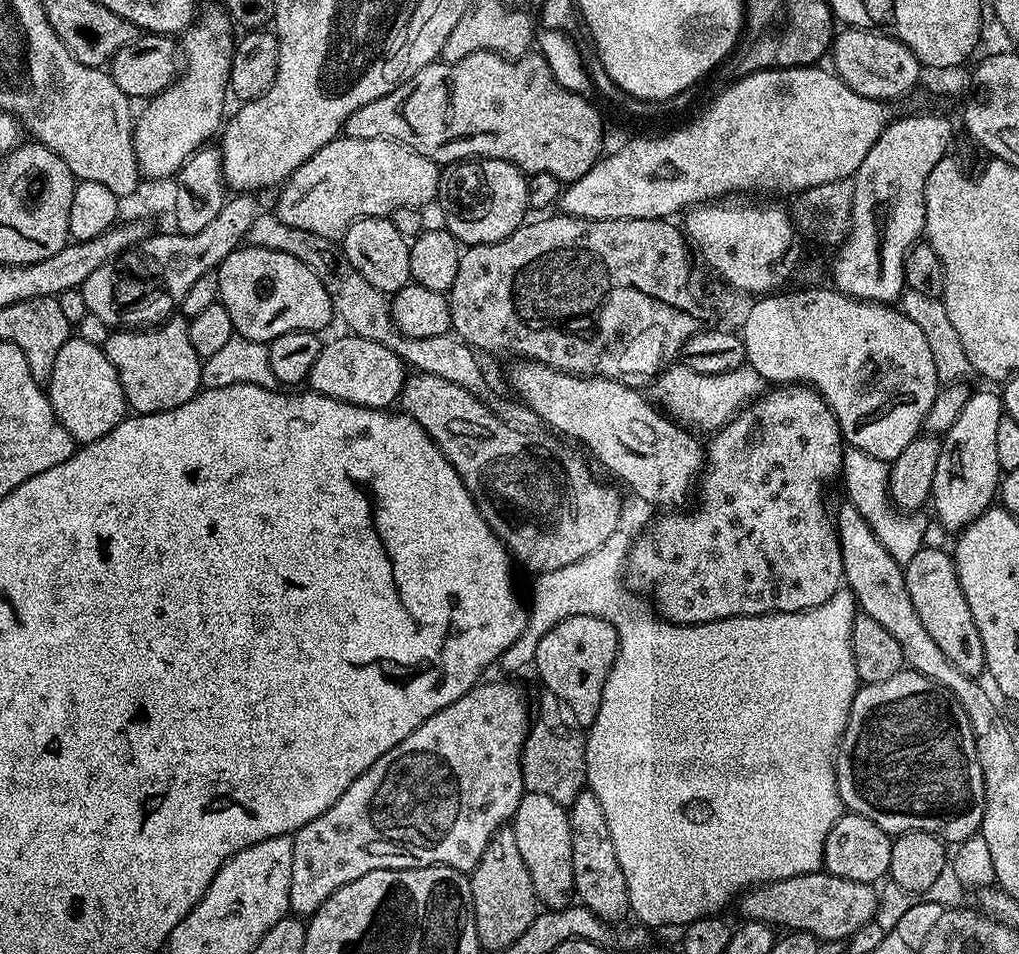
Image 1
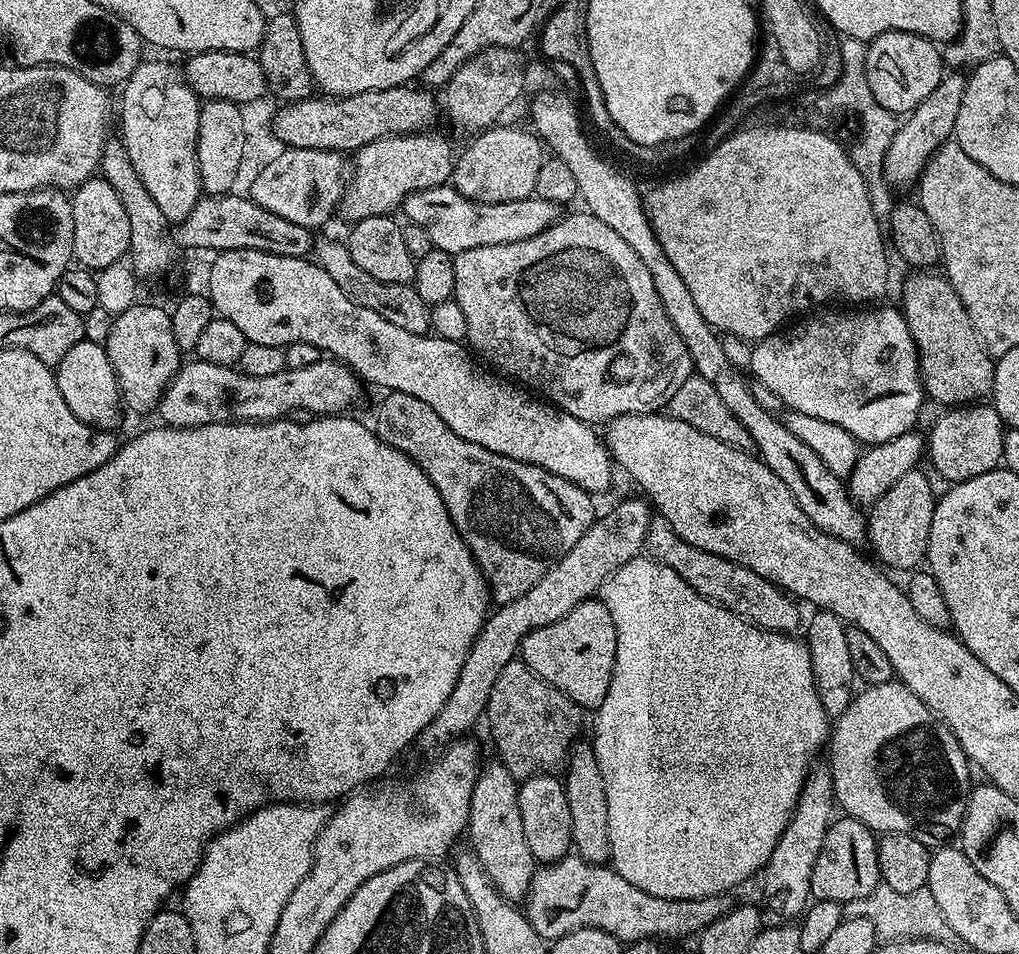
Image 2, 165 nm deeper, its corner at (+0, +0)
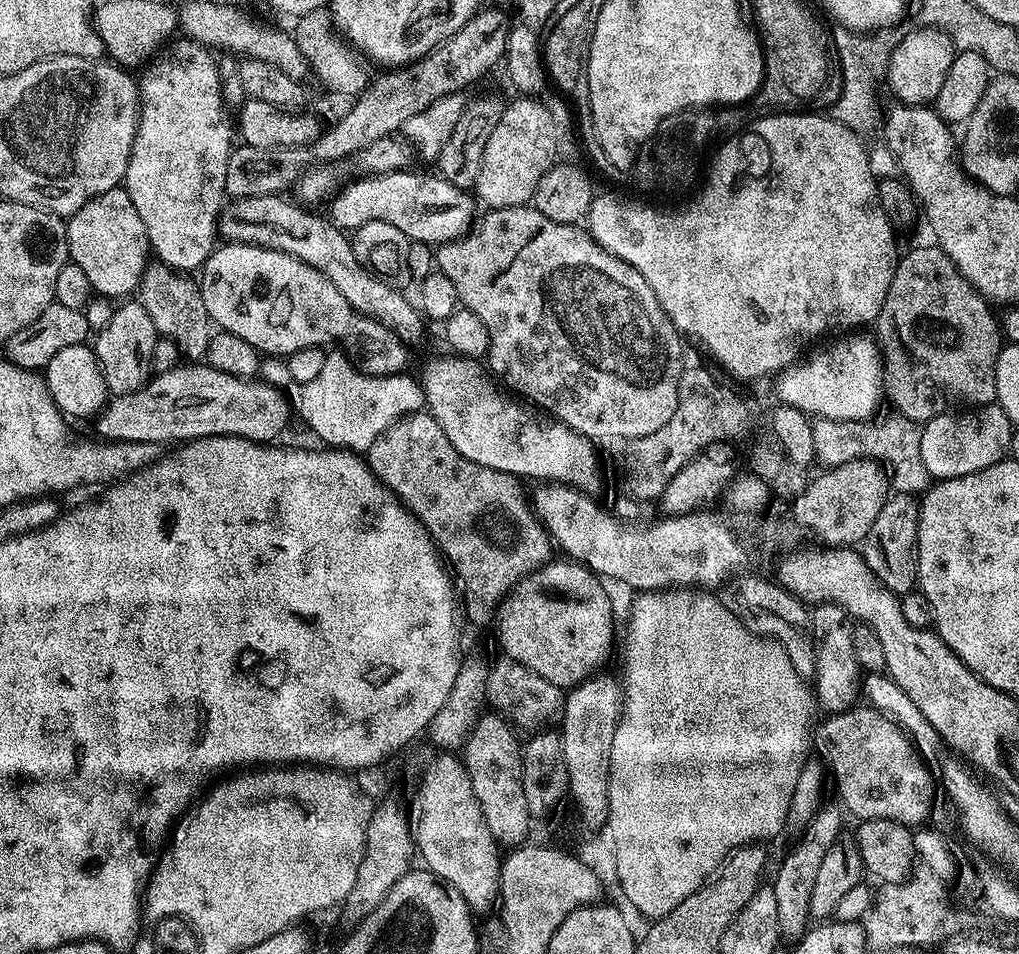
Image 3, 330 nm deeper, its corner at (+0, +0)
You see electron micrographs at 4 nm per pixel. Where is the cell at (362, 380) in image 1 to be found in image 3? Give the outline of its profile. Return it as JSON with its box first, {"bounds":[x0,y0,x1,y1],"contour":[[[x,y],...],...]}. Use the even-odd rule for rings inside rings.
{"bounds":[95,362,290,446],"contour":[[[184,362],[180,367],[153,375],[144,387],[131,392],[125,396],[112,396],[108,403],[105,404],[103,412],[99,413],[98,419],[95,421],[96,428],[101,437],[105,440],[125,440],[126,442],[154,442],[165,446],[171,445],[171,440],[175,442],[187,442],[190,440],[201,440],[207,436],[237,436],[238,438],[246,438],[257,442],[275,441],[275,436],[283,430],[288,424],[288,404],[290,408],[290,400],[284,397],[285,393],[281,389],[275,388],[272,384],[259,378],[249,378],[246,376],[235,376],[234,374],[222,374],[222,370],[214,370],[206,362]]]}

